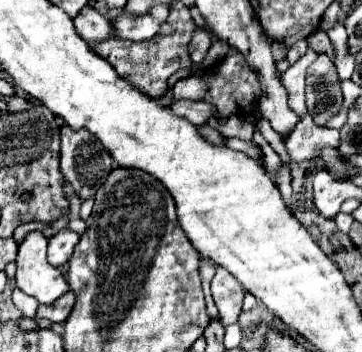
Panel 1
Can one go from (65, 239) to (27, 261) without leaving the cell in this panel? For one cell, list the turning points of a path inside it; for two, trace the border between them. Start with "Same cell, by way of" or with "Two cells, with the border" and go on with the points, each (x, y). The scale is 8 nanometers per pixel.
Two cells, with the border (49, 236), (47, 245), (47, 259), (52, 266), (59, 267)

